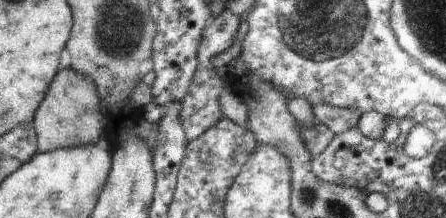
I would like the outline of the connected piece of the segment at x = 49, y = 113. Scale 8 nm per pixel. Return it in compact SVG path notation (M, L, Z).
M71 67L65 70L59 69L37 111L37 117L34 118L37 148L40 152L49 152L59 147L71 148L98 142L105 133L107 123L105 116L97 84L75 72Z

